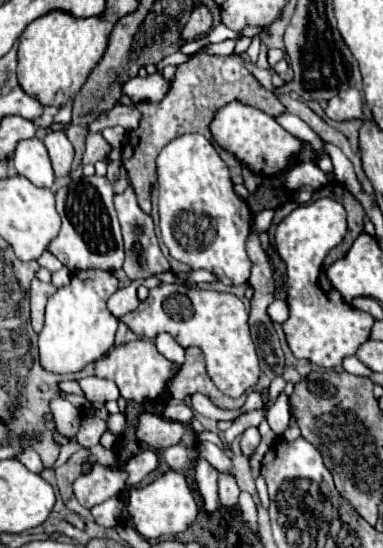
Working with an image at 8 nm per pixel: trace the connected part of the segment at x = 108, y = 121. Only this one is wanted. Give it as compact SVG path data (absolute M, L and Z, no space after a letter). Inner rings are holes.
M115 105L111 111L103 113L95 123L91 123L89 131L101 131L113 125L121 125L127 131L131 131L131 129L137 129L139 123L141 123L141 113L135 105Z

